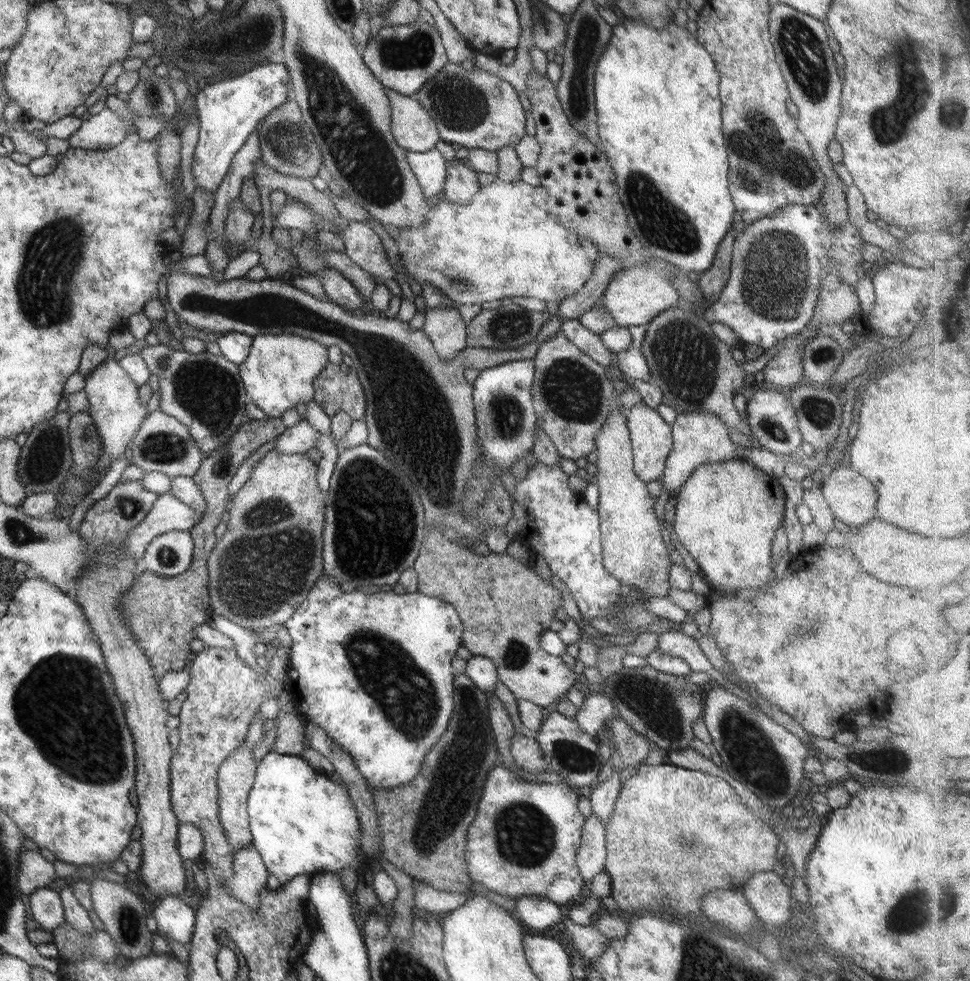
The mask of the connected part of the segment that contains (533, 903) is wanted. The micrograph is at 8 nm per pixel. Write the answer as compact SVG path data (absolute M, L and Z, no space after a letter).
M520 897L517 899L513 915L524 926L546 930L562 922L563 916L558 905L547 898Z

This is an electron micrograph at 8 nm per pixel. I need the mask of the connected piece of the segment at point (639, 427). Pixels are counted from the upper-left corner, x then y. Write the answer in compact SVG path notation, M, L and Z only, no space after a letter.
M644 402L636 404L627 413L629 438L633 451L634 472L636 476L645 483L660 481L663 477L666 461L673 450L672 428L656 412L649 408Z

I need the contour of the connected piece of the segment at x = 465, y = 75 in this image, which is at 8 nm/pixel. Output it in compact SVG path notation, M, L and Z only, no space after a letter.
M448 62L413 96L434 119L441 140L495 153L518 144L527 135L526 114L519 97L517 90L505 80L477 67L466 71L453 62Z

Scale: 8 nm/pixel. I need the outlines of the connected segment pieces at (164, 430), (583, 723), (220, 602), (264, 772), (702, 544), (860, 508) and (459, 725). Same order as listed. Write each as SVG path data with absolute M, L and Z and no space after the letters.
M159 409L149 414L148 418L140 424L140 429L130 445L133 464L147 472L162 472L166 476L189 476L198 472L202 464L203 454L190 437L190 432L184 424L168 416Z
M598 692L585 698L575 719L585 731L596 737L596 732L604 728L604 722L613 719L614 707L610 698Z
M272 450L252 468L246 484L232 497L234 506L227 532L218 538L208 559L209 601L212 612L244 628L282 625L294 616L324 574L322 532L326 517L326 494L321 491L318 467L303 454Z
M269 752L257 763L247 805L253 846L258 849L268 873L274 875L282 886L299 875L340 873L344 868L354 868L358 877L367 872L367 865L360 856L361 822L347 787L334 783L330 776L312 768L301 756Z
M739 458L701 464L691 472L690 478L676 494L675 531L678 540L698 563L703 578L711 591L719 594L737 594L740 590L763 588L774 579L775 563L772 560L772 541L782 525L786 493L777 479L768 475L751 462Z
M840 468L826 476L821 491L836 518L851 528L876 518L879 496L874 484L850 468Z
M456 674L454 679L454 700L455 709L449 722L446 732L440 737L440 740L434 745L434 748L426 755L424 759L421 771L418 776L414 777L413 782L408 784L402 784L401 786L395 786L394 788L374 788L369 784L371 788L375 805L377 806L377 813L379 813L379 823L381 826L381 837L382 837L382 847L380 847L380 852L382 856L398 867L398 870L402 870L404 874L412 877L416 880L422 880L426 882L428 886L432 886L435 890L445 891L445 892L458 892L461 894L466 894L466 896L472 896L472 884L468 874L468 864L464 860L464 849L466 849L467 842L467 832L472 826L472 822L478 814L478 807L480 799L482 798L484 787L486 781L488 780L490 771L500 763L501 757L496 744L496 739L494 736L493 728L491 727L489 721L489 698L483 690L480 690L465 674Z

